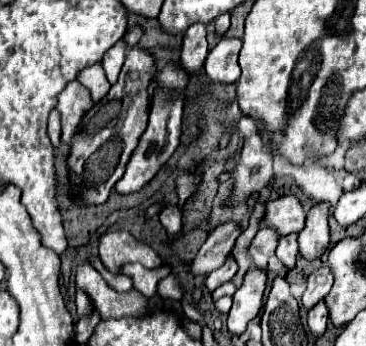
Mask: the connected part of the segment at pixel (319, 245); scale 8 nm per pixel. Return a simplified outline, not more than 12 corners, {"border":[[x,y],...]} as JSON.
{"border":[[331,202],[315,204],[299,232],[301,256],[319,258],[329,246]]}

